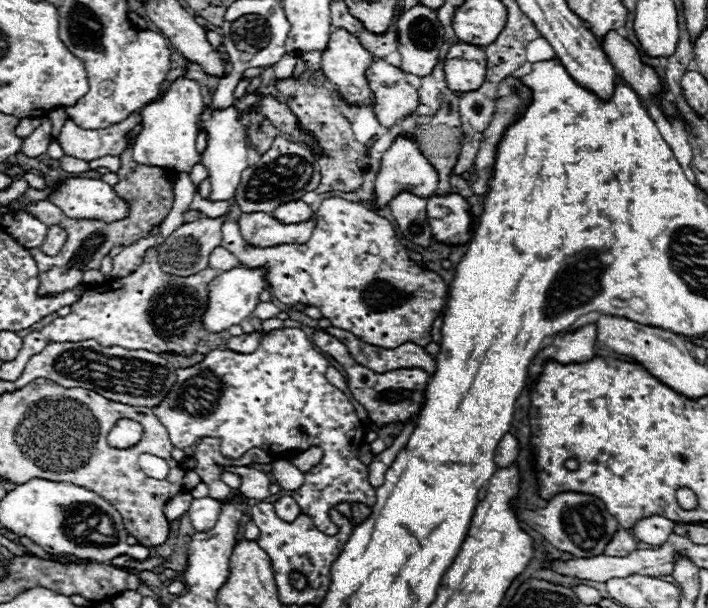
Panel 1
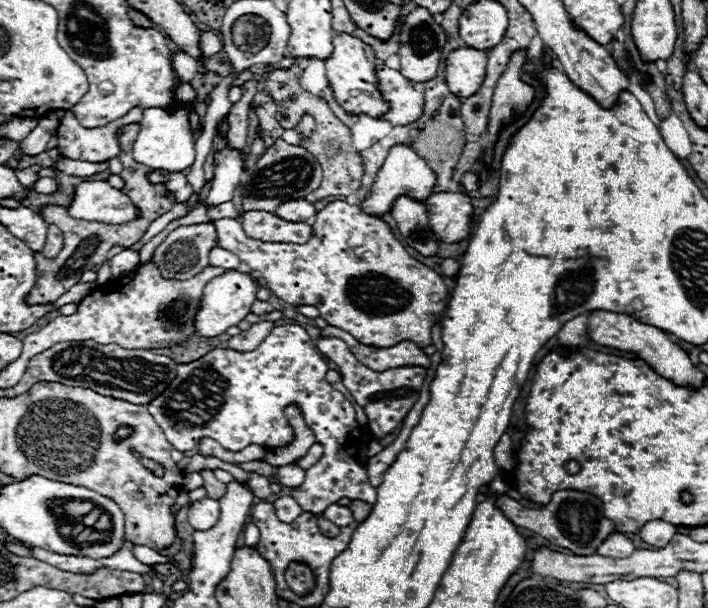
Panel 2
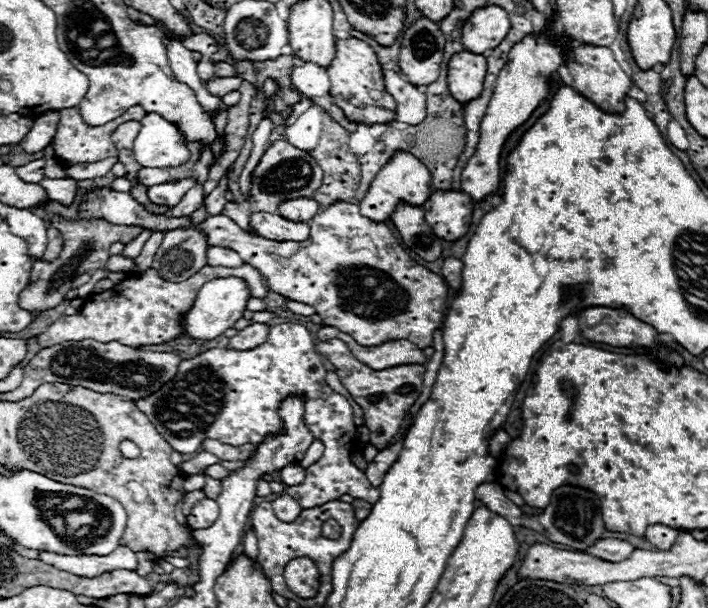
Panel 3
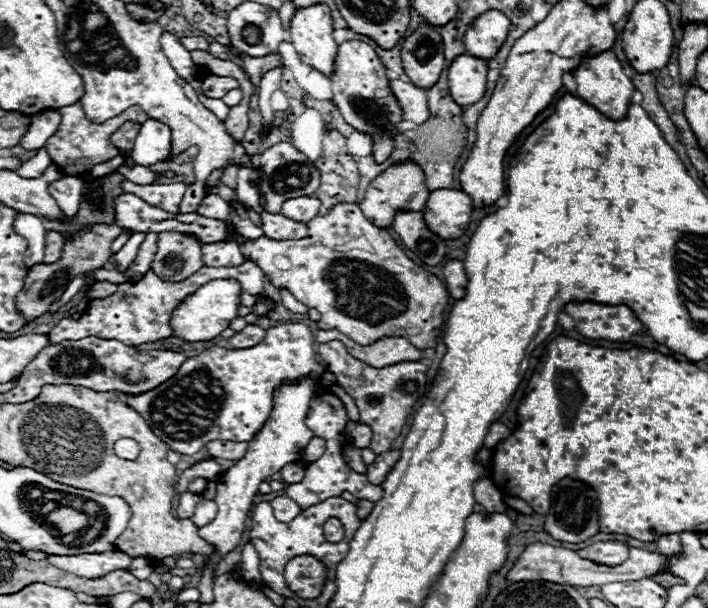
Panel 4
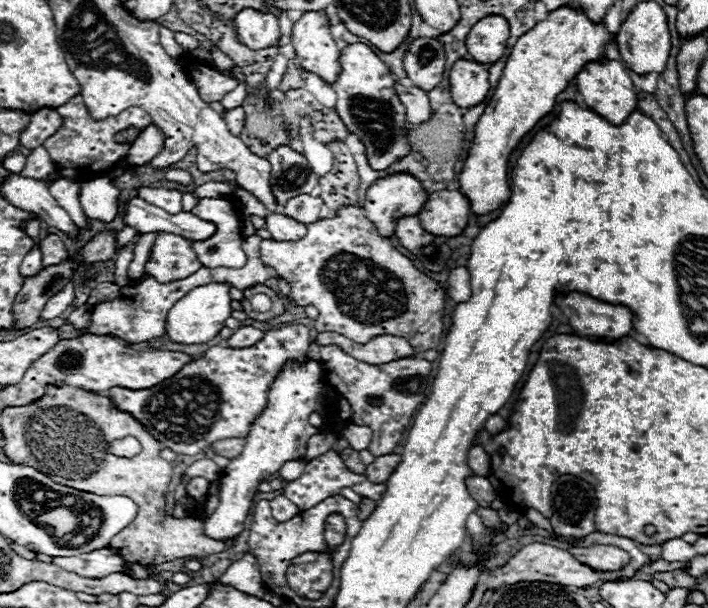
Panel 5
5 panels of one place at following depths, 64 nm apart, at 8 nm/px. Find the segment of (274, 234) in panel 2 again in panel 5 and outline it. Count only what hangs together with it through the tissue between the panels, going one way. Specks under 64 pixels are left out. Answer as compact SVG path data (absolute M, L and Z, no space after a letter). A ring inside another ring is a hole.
M272 212L266 216L266 230L272 234L272 240L278 240L278 242L300 240L306 236L306 224L296 222L294 218L288 218L278 212Z

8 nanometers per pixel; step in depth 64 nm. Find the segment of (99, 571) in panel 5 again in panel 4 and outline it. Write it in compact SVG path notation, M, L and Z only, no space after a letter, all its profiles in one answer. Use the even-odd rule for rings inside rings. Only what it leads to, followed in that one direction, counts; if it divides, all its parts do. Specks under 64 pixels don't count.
M114 550L104 554L78 554L78 556L48 554L46 560L56 568L66 568L66 572L78 576L104 576L108 572L114 572L114 568L128 568L134 558L122 550Z

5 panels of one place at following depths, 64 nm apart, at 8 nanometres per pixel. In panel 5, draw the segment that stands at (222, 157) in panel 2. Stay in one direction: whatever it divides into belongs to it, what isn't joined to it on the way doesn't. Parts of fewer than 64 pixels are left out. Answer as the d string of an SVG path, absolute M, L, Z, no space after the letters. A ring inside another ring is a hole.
M200 198L194 208L194 216L214 222L218 228L210 240L192 244L194 252L198 252L198 260L202 260L202 266L242 268L246 264L246 254L242 250L240 220L232 200ZM212 246L214 250L210 250Z

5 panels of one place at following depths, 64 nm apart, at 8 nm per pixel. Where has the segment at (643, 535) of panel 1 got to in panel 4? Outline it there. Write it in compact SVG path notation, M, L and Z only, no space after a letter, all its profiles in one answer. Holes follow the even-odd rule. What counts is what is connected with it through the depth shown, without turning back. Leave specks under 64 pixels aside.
M662 534L656 540L656 546L662 554L678 554L680 552L680 536L678 534Z

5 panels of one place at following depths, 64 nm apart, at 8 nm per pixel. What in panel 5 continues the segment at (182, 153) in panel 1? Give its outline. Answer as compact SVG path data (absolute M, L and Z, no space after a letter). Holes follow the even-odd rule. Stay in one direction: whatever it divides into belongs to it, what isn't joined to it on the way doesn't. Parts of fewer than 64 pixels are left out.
M150 124L140 132L136 142L132 144L132 148L126 156L126 162L132 166L144 166L154 156L158 156L162 152L162 148L164 148L164 134L158 126Z

